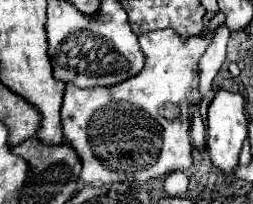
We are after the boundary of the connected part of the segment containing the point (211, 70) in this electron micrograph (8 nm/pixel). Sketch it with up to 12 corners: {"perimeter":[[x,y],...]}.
{"perimeter":[[227,25],[215,29],[211,45],[199,61],[201,97],[225,61]]}

